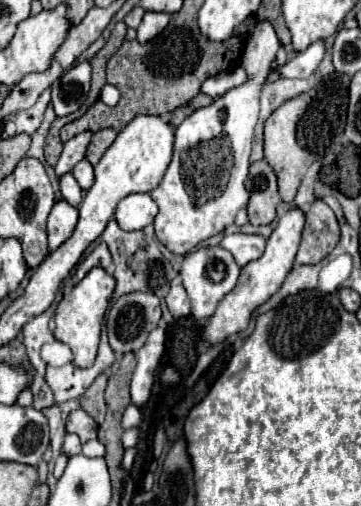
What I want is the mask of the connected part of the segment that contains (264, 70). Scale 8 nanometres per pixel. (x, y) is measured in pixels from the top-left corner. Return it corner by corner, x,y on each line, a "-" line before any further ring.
257,22
253,36
245,44
243,66
249,82
219,96
213,104
195,110
175,132
173,160
151,198
159,206
155,218
157,240
173,254
187,254
199,242
221,234
233,224
237,212
247,206
249,194
243,186
249,174
249,154
253,130
259,116
259,92
271,70
279,48
279,38
269,22

